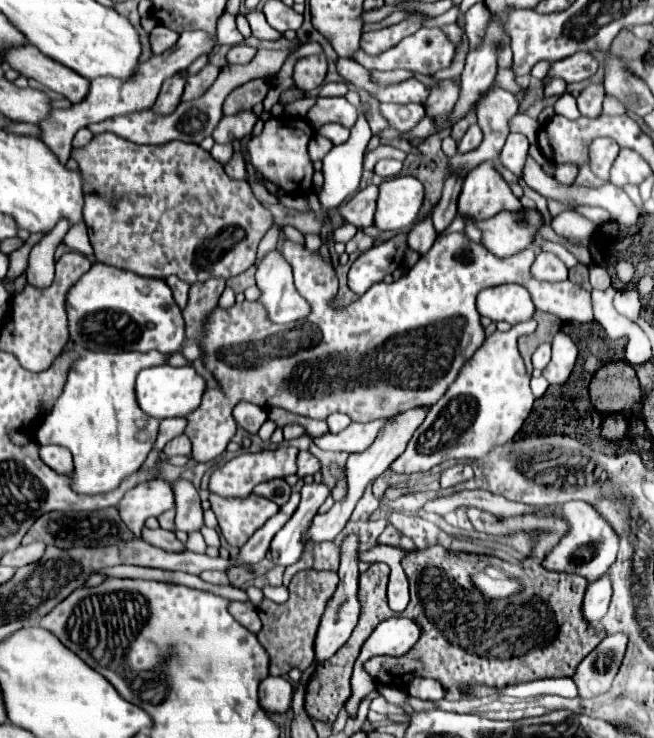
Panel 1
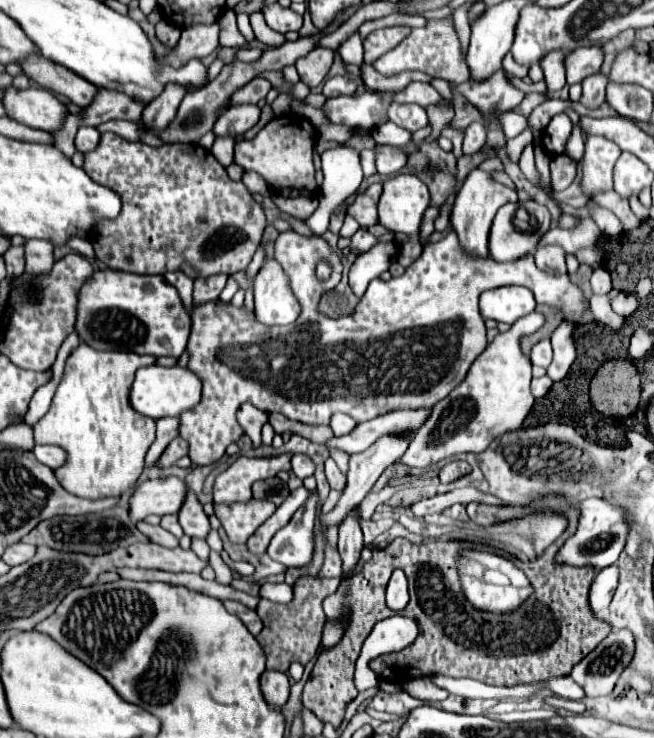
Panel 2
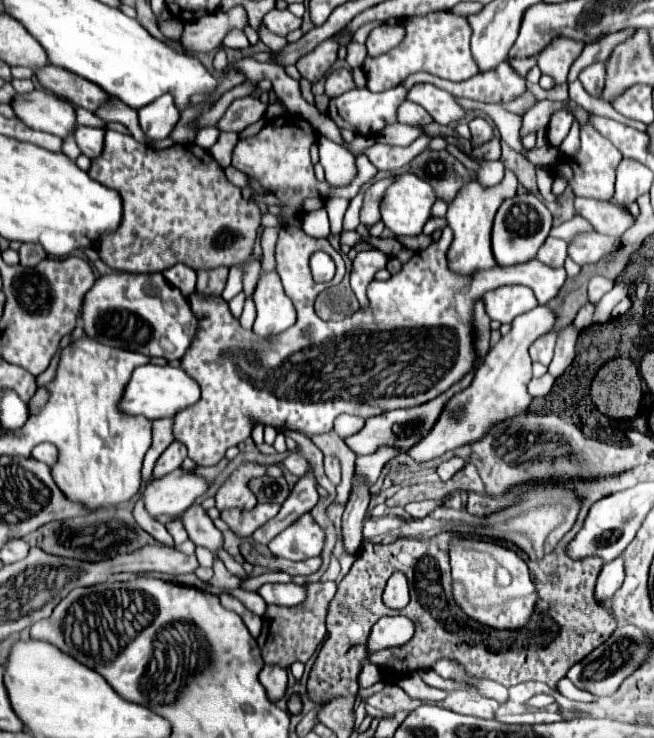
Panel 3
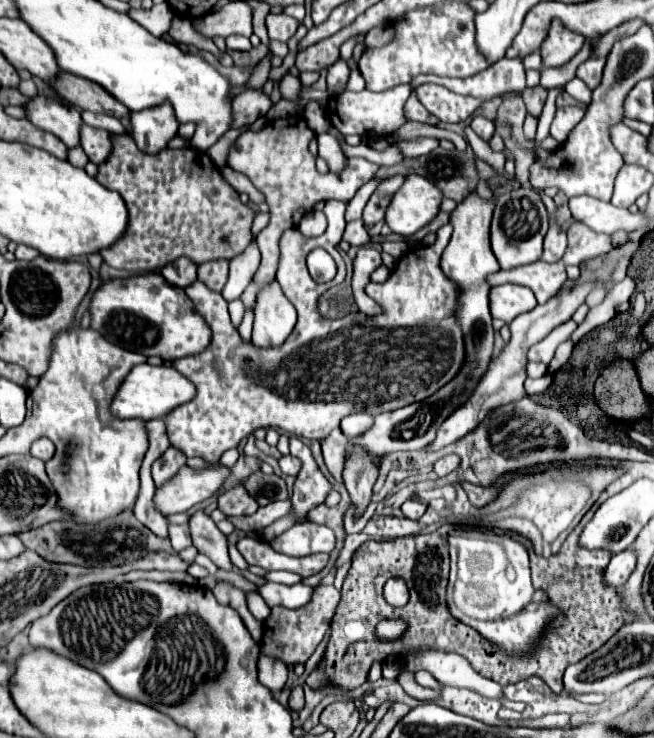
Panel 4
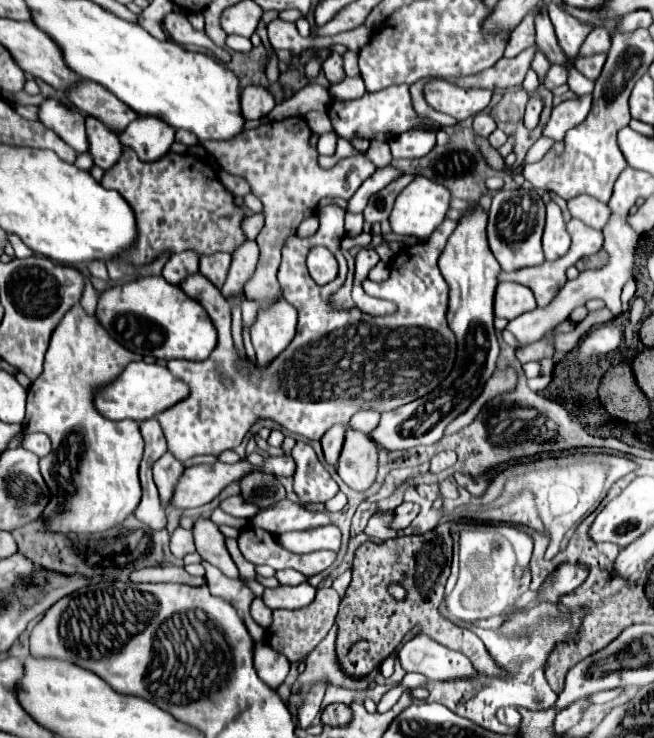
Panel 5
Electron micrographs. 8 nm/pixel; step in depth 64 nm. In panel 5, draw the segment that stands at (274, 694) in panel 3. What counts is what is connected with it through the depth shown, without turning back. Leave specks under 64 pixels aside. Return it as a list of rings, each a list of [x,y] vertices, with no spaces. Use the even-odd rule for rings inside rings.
[[[260,640],[254,644],[254,668],[262,682],[266,682],[270,688],[278,688],[290,670],[290,662],[284,660],[280,652],[272,652],[272,648]]]

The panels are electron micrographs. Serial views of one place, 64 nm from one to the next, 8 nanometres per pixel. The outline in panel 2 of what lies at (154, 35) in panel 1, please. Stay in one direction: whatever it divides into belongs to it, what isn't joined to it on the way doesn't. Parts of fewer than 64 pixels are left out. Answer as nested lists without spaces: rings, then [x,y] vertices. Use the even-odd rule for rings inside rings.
[[[164,18],[156,24],[156,36],[171,48],[175,47],[178,43],[181,31],[181,28],[178,28],[178,26],[174,24],[170,24],[170,22],[164,20]]]

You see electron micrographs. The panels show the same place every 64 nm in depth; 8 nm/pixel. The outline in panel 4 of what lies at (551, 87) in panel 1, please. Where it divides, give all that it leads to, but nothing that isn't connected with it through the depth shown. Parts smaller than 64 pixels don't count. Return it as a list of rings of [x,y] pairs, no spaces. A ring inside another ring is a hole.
[[[552,20],[550,28],[552,30],[540,48],[546,68],[562,66],[564,62],[568,62],[582,48],[582,44],[586,40],[578,32],[564,28],[564,24],[560,24],[560,20]]]

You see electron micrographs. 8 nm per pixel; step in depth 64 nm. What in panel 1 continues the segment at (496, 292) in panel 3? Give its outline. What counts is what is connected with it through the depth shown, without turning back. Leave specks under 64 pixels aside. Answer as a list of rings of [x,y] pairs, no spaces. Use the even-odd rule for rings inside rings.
[[[502,284],[502,286],[494,286],[494,288],[486,288],[478,294],[478,312],[480,316],[486,316],[494,322],[508,322],[508,324],[518,324],[524,320],[530,320],[534,316],[534,302],[530,298],[530,292],[524,286],[516,286],[516,284]]]

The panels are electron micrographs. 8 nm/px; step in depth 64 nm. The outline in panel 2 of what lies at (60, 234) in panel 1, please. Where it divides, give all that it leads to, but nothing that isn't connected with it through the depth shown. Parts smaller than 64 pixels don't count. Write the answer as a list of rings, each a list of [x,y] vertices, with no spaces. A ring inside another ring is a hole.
[[[26,240],[24,258],[28,274],[44,274],[54,264],[52,246],[46,244],[46,240]]]

